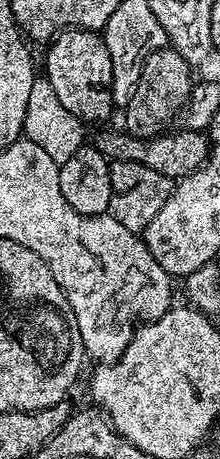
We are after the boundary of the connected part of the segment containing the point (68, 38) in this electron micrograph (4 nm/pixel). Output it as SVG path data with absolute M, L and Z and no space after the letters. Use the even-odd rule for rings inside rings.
M67 29L59 31L47 47L50 48L46 51L44 78L50 82L52 89L56 89L56 97L60 97L60 105L64 105L68 113L72 113L87 124L94 123L97 119L106 119L112 113L115 114L116 108L112 97L112 57L108 57L106 41L101 34L81 29Z

